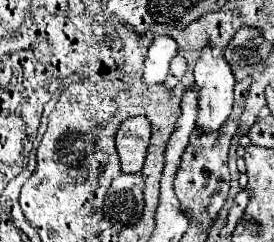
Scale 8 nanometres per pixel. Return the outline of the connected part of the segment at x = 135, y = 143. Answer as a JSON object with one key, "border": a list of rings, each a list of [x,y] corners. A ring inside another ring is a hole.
{"border":[[[134,116],[120,124],[116,132],[116,148],[124,174],[140,174],[150,146],[152,126],[146,116]]]}

